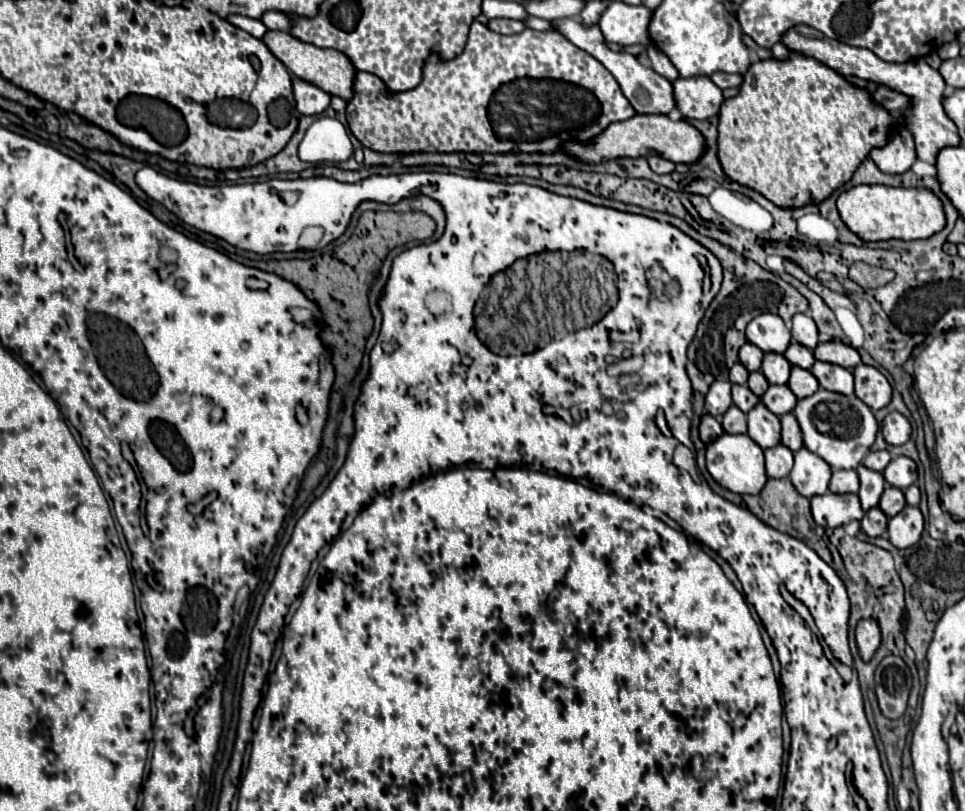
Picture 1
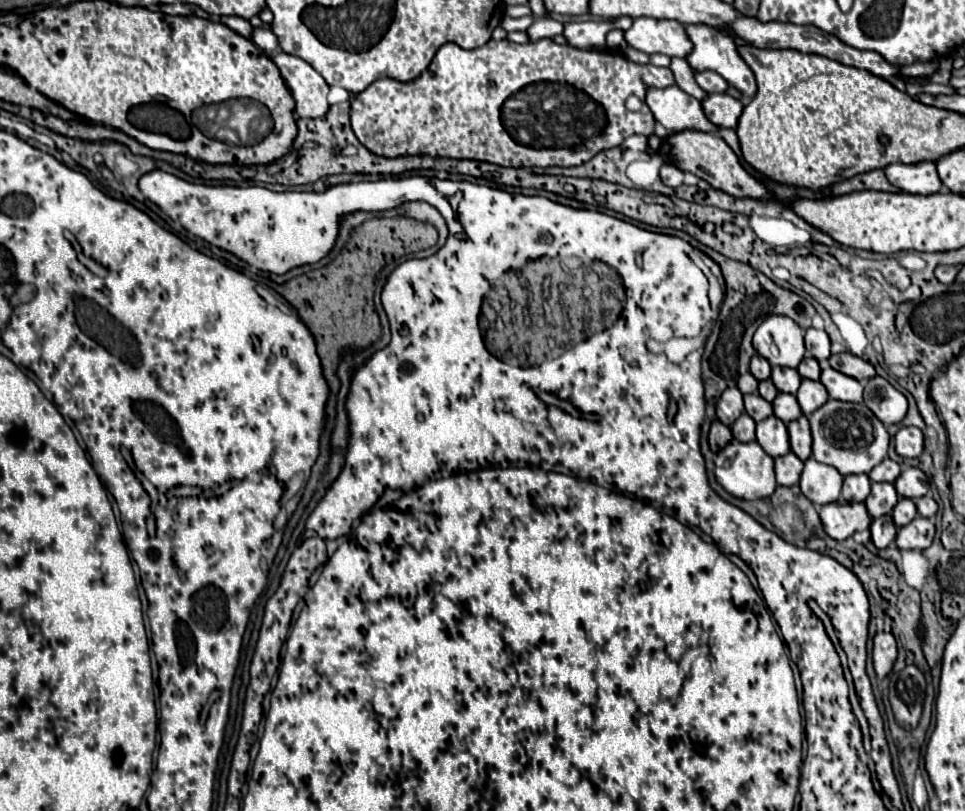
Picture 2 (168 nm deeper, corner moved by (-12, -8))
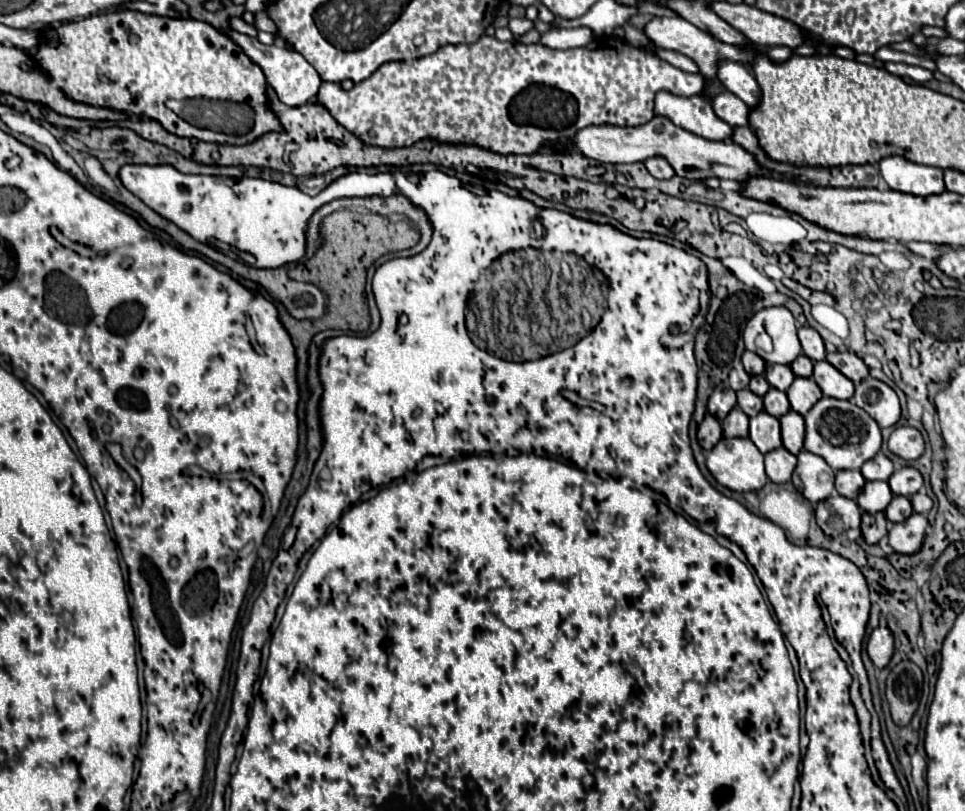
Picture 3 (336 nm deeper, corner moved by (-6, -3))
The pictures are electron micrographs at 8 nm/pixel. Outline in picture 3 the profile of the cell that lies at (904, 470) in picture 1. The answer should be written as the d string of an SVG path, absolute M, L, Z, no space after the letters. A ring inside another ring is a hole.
M911 466L897 470L889 478L889 488L893 490L893 494L899 494L899 496L913 496L915 492L919 492L921 486L923 486L923 476L919 474L917 468L911 468Z

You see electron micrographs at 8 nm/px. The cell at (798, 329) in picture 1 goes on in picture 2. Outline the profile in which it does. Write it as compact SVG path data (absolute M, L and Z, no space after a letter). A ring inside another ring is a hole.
M813 327L807 329L805 347L817 361L829 359L829 337L823 329L813 329Z

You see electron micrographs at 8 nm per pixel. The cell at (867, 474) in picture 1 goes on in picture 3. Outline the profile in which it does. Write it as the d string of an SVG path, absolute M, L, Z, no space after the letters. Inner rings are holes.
M865 482L857 498L857 504L863 512L875 514L875 512L883 512L889 506L891 498L893 498L893 492L889 490L887 482Z

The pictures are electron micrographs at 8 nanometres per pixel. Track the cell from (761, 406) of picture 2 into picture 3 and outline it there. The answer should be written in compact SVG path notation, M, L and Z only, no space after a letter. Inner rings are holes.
M749 388L737 392L737 406L739 406L747 416L757 416L759 412L763 412L763 400L761 400L761 396L753 394Z

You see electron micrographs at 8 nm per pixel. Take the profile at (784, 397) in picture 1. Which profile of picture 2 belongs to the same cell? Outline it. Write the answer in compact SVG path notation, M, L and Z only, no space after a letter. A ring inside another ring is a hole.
M779 393L773 401L773 409L775 409L775 417L779 417L783 423L795 421L803 415L795 395L789 395L789 393Z

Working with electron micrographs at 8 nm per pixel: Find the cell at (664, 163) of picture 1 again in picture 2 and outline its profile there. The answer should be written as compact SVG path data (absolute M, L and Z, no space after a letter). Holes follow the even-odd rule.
M665 163L659 175L661 175L661 181L669 187L679 187L683 183L683 171L679 171L679 167L675 167L673 163Z

